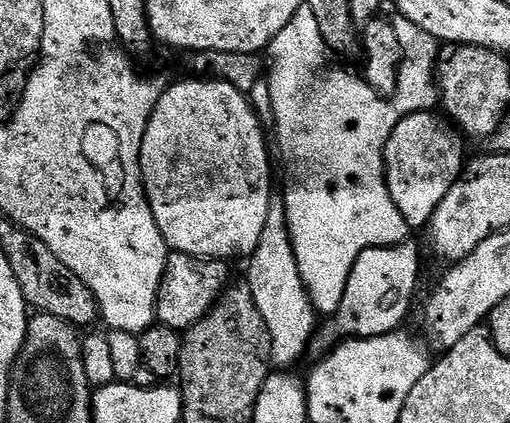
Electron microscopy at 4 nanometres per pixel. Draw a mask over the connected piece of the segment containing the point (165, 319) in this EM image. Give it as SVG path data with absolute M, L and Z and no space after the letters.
M169 252L160 290L157 292L155 320L161 326L175 331L186 331L194 323L201 321L216 306L220 294L229 284L228 268L230 265L226 261L207 262L185 253Z

